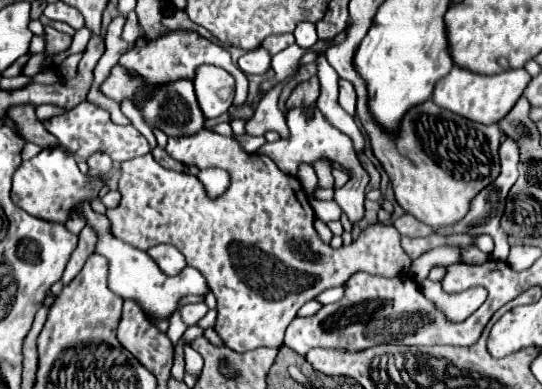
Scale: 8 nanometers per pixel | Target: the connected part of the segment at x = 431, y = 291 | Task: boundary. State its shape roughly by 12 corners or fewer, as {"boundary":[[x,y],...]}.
{"boundary":[[430,279],[420,291],[448,321],[464,321],[486,299],[484,287],[446,293]]}

